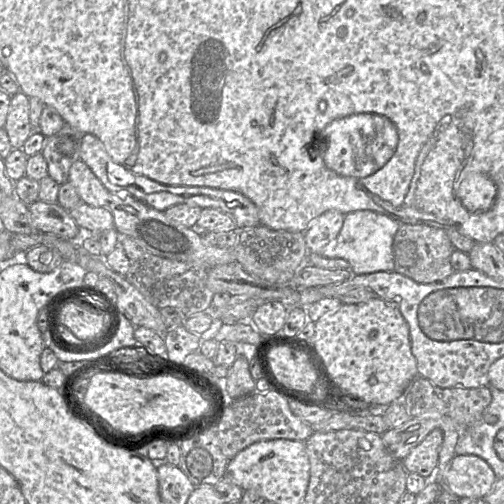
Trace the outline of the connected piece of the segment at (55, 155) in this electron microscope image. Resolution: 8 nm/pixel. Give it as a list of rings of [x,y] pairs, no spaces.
[[[64,123],[63,127],[54,135],[45,137],[43,149],[41,151],[46,163],[47,173],[58,185],[68,181],[70,166],[80,159],[80,146],[83,134],[71,125]]]

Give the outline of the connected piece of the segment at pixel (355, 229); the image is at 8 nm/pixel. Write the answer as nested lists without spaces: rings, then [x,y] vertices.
[[[369,210],[350,212],[344,217],[338,236],[320,251],[320,255],[345,259],[353,275],[394,271],[393,241],[399,226],[398,221],[377,212]]]

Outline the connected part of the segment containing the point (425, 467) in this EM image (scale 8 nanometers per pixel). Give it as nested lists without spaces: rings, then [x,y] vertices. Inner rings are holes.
[[[433,429],[410,453],[402,460],[409,473],[416,473],[430,481],[438,464],[439,450],[443,442],[443,432]]]

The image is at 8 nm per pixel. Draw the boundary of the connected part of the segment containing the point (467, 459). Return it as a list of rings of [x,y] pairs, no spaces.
[[[455,455],[445,470],[447,488],[459,498],[482,500],[497,480],[491,466],[481,457]]]

